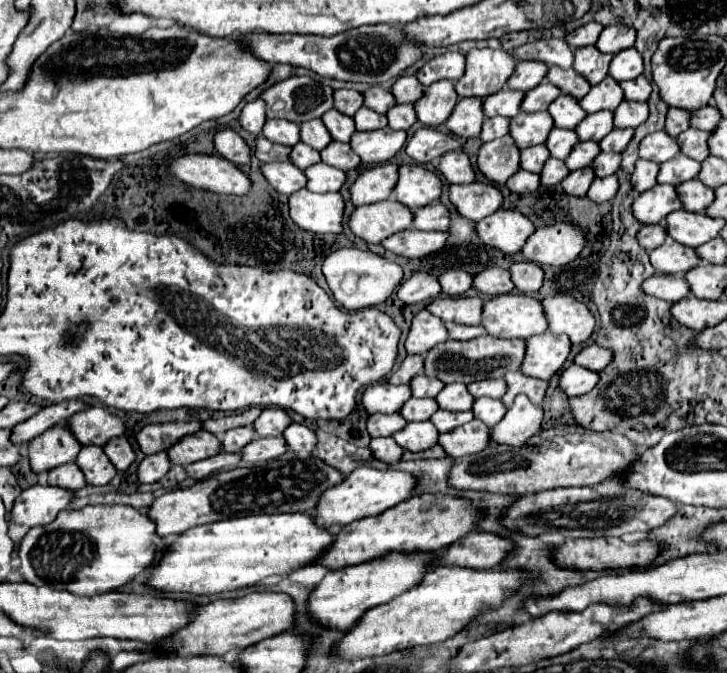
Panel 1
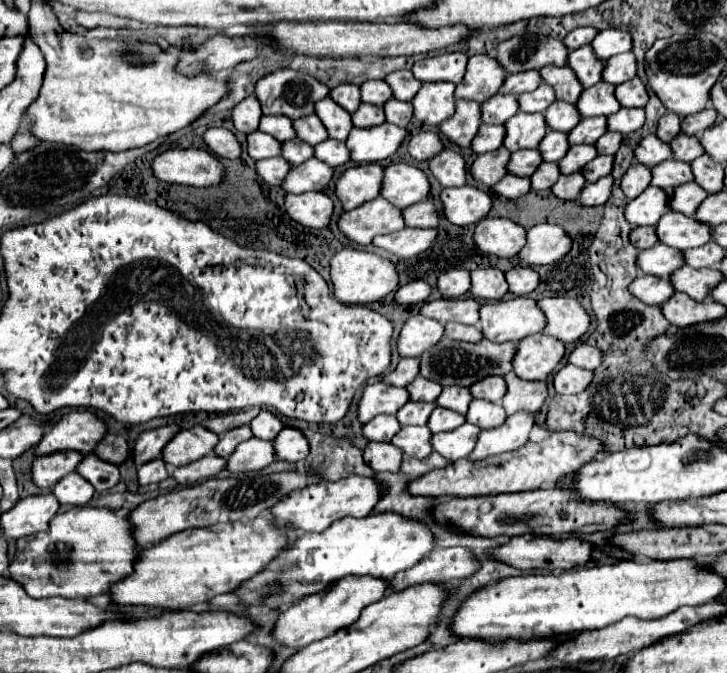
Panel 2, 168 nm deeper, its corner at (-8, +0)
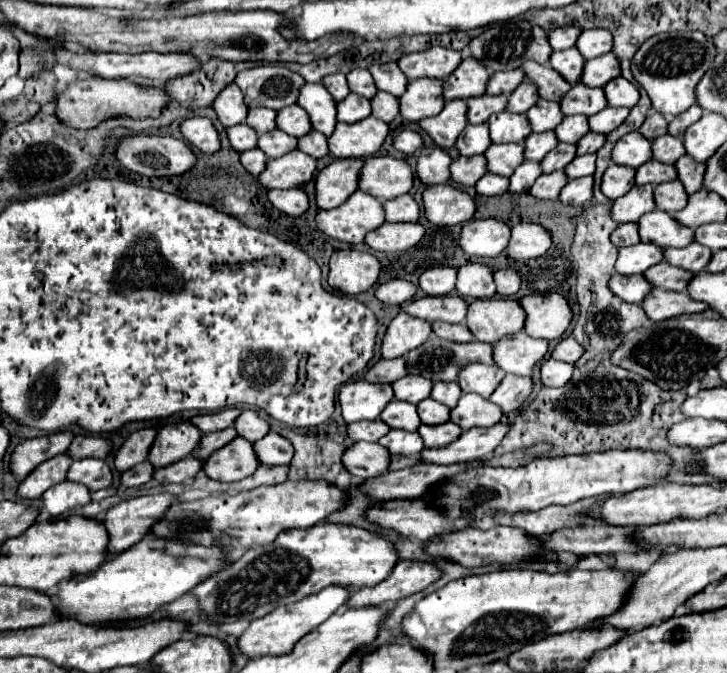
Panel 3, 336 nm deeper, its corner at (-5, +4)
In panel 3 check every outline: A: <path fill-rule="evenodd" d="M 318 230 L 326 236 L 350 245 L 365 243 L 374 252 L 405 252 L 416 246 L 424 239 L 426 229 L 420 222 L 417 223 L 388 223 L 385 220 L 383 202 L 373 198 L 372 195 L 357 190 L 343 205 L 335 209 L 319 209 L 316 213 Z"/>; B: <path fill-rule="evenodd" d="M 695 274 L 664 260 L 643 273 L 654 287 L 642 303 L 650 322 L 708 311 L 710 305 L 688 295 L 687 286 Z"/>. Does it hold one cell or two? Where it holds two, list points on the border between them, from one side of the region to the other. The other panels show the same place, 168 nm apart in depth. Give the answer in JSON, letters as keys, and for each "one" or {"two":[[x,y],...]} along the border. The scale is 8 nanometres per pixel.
{"A":{"two":[[386,222],[371,230],[364,237],[364,242]]},"B":{"two":[[654,288],[661,286],[667,290],[687,292]]}}

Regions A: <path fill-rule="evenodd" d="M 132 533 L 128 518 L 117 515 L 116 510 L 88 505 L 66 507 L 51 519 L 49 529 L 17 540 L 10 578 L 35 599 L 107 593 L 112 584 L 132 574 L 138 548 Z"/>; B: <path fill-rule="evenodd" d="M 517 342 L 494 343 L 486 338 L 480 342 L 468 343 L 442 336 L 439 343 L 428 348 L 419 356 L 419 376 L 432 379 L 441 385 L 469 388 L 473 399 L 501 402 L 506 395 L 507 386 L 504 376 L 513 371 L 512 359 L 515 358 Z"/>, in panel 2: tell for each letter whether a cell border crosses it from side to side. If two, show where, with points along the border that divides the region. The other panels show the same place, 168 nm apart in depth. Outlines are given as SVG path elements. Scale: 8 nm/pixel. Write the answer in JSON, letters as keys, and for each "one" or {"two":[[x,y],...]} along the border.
{"A":"one","B":{"two":[[503,376],[488,374],[468,387]]}}

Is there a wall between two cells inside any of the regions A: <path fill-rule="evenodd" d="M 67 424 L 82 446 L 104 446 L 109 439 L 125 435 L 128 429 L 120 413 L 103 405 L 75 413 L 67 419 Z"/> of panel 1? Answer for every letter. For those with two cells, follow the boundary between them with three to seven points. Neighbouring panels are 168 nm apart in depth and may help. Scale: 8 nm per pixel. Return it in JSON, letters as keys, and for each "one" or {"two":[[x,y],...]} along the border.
{"A":"one"}

